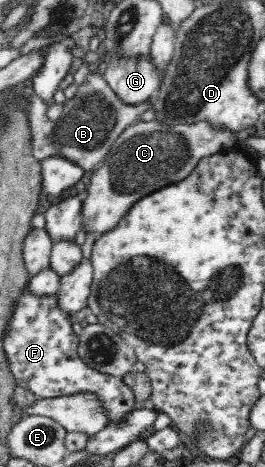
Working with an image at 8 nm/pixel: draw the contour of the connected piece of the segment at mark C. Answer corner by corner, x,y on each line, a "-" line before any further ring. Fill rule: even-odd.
154,120
137,122
113,142
108,157
91,175
83,192
86,198
81,200
82,229
97,238
114,230
138,198
154,192
158,186
164,188
186,178
202,158
234,146
235,135
230,131
218,133
208,123
188,127
184,124
160,126

